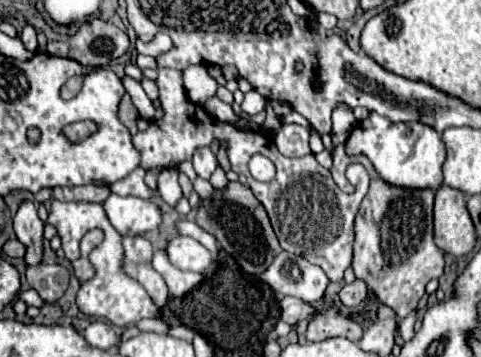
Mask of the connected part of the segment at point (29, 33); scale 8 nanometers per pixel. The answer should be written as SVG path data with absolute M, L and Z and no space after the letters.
M30 24L24 28L20 40L24 42L24 46L26 46L30 52L36 52L36 48L38 48L38 42L36 42L36 30L34 30Z

